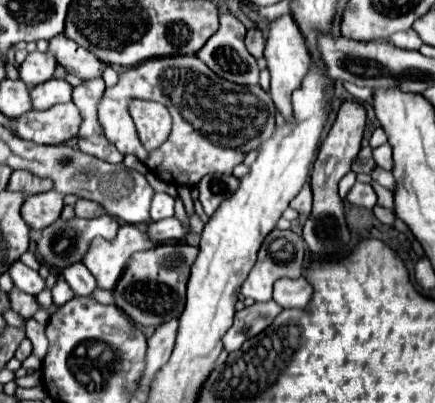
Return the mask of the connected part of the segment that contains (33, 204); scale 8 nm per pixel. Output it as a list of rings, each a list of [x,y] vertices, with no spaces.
[[[56,189],[48,193],[28,195],[22,205],[22,217],[32,229],[42,231],[46,225],[54,223],[60,217],[62,207],[64,207],[64,193]]]

